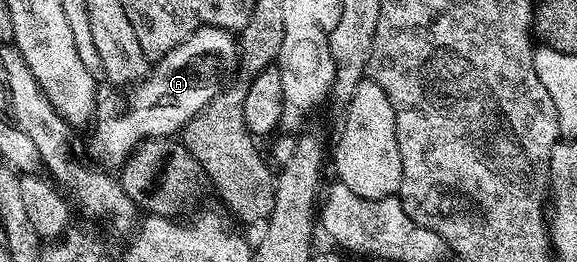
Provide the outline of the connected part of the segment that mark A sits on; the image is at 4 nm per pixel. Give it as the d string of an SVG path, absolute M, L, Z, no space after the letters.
M199 28L190 39L157 61L158 66L153 67L150 77L133 91L132 104L123 118L116 118L97 103L94 108L96 128L88 138L88 150L98 160L97 165L108 172L117 171L141 141L177 135L217 95L228 75L235 71L238 59L237 43L224 29Z

